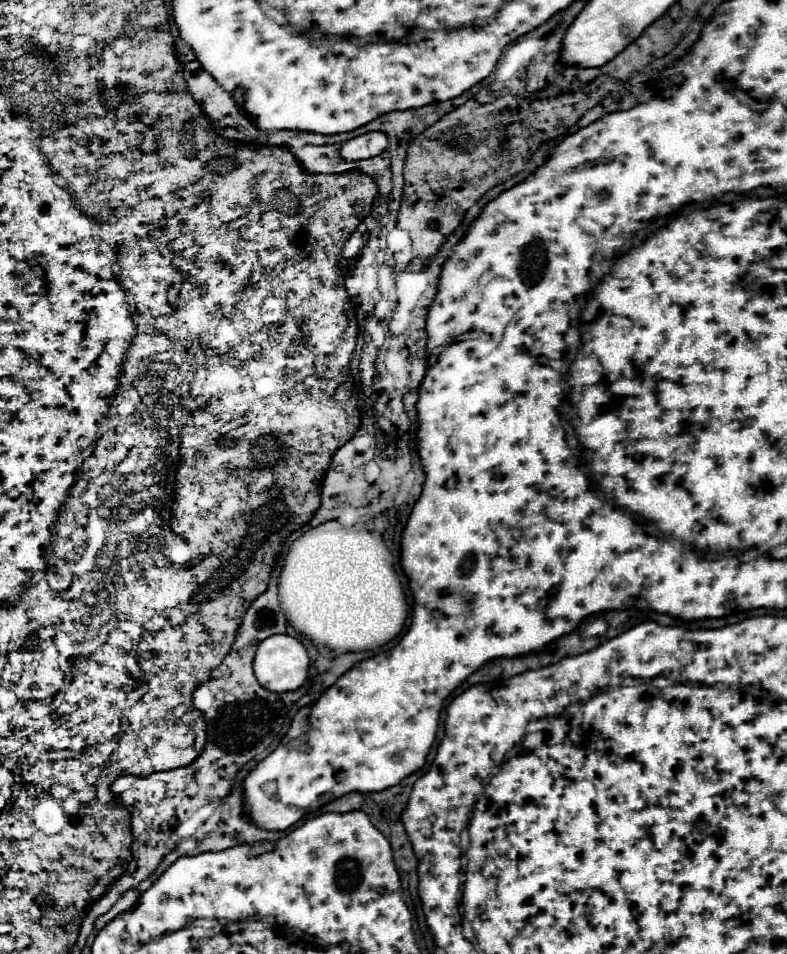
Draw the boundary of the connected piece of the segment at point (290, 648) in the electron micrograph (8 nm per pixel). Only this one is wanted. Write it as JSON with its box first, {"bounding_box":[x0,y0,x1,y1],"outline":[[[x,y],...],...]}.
{"bounding_box":[254,634,310,690],"outline":[[[274,634],[260,642],[254,656],[254,676],[266,690],[298,690],[310,668],[310,658],[302,642],[288,634]]]}

